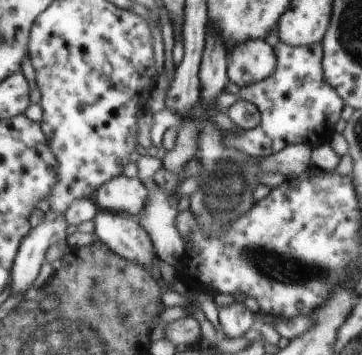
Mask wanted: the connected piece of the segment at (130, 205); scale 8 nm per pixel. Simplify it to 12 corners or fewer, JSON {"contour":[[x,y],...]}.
{"contour":[[124,175],[90,195],[99,210],[136,219],[146,205],[146,185]]}

